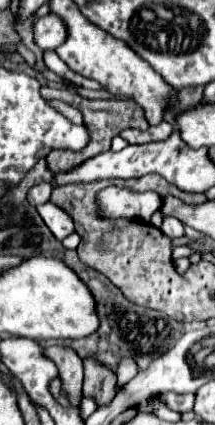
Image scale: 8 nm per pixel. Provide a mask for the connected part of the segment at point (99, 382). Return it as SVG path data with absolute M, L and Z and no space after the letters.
M93 358L83 360L85 366L85 382L83 382L83 396L93 398L97 402L97 408L109 404L113 396L117 394L117 378L115 372L103 364L99 364Z

